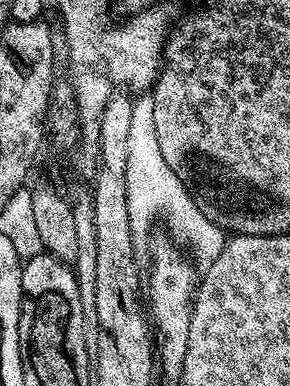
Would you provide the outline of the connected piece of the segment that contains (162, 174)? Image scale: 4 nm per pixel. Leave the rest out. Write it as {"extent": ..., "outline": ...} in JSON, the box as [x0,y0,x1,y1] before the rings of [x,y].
{"extent":[125,98,228,265],"outline":[[[150,98],[136,99],[131,109],[133,119],[129,121],[129,154],[125,170],[125,186],[132,229],[136,233],[143,232],[158,216],[161,216],[167,223],[168,230],[172,232],[170,235],[180,245],[189,249],[196,265],[211,264],[227,244],[228,233],[213,222],[209,222],[209,218],[205,218],[205,214],[197,210],[193,198],[177,178],[177,174],[169,170],[169,162],[161,158],[161,146],[157,146],[157,130],[153,130],[153,102]]]}

